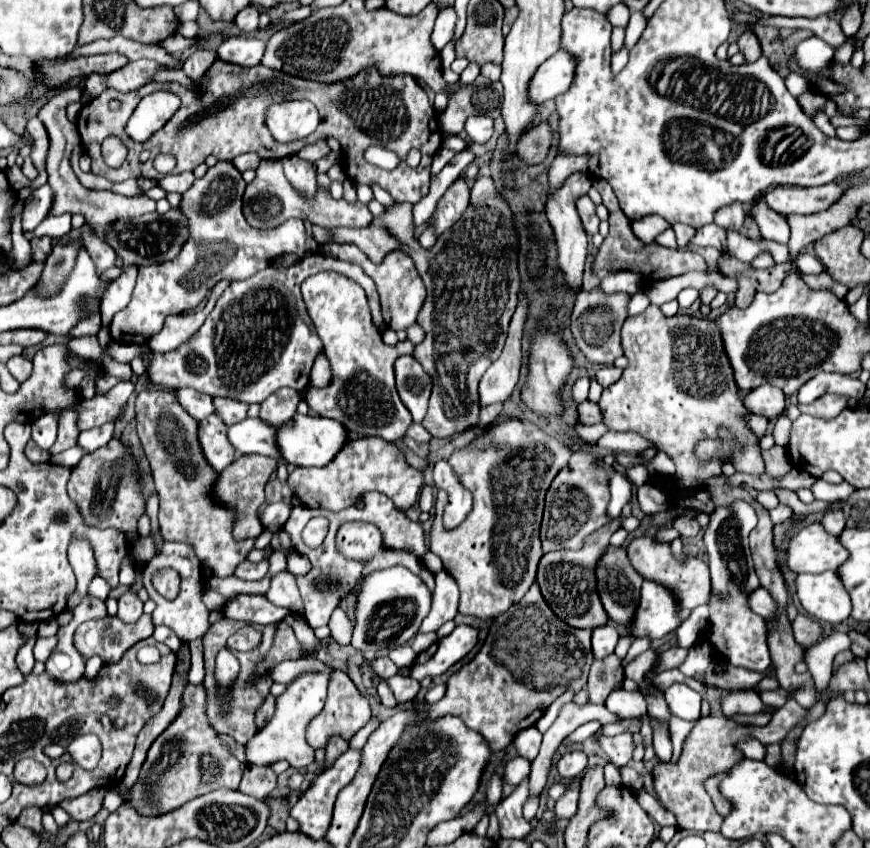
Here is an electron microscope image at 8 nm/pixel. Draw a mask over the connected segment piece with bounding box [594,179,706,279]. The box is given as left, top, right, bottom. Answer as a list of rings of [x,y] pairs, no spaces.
[[[594,179],[594,187],[600,191],[602,203],[610,211],[610,219],[608,219],[610,221],[610,233],[604,239],[604,243],[600,245],[600,249],[596,253],[596,261],[594,261],[594,273],[600,279],[606,275],[606,271],[618,271],[618,269],[638,271],[644,279],[668,279],[668,277],[674,277],[674,275],[684,275],[688,271],[706,271],[704,259],[694,251],[668,249],[668,247],[662,247],[658,243],[642,243],[640,239],[636,239],[632,229],[628,227],[628,217],[620,209],[620,203],[616,201],[616,195],[614,195],[612,187],[604,179]]]

